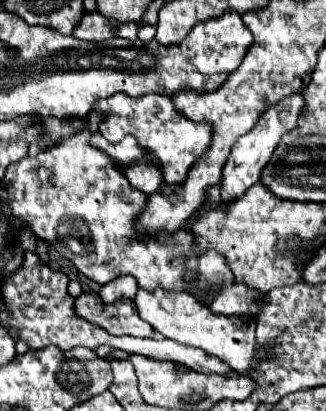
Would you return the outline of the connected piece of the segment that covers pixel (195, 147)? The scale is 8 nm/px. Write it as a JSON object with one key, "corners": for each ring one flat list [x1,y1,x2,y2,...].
{"corners":[[117,94,115,98,97,100,93,104,92,110,103,114,99,132,109,142,119,142,123,136,133,134,133,136,137,136,137,140,141,140,141,146,145,146,145,150,149,150,149,160,143,160,141,164,131,164,129,168,121,168,121,170,125,170,125,176,129,178,129,182,145,194,153,194,157,190,157,166,155,166,157,158,161,162,163,180,169,184,177,184,177,182,185,180,191,166,199,158,205,156,205,152,209,150,209,144,213,140,211,124,187,120,181,112,177,112,177,108,173,106,173,100,169,96,161,96,161,94,145,94,141,98,129,98,125,94]]}

